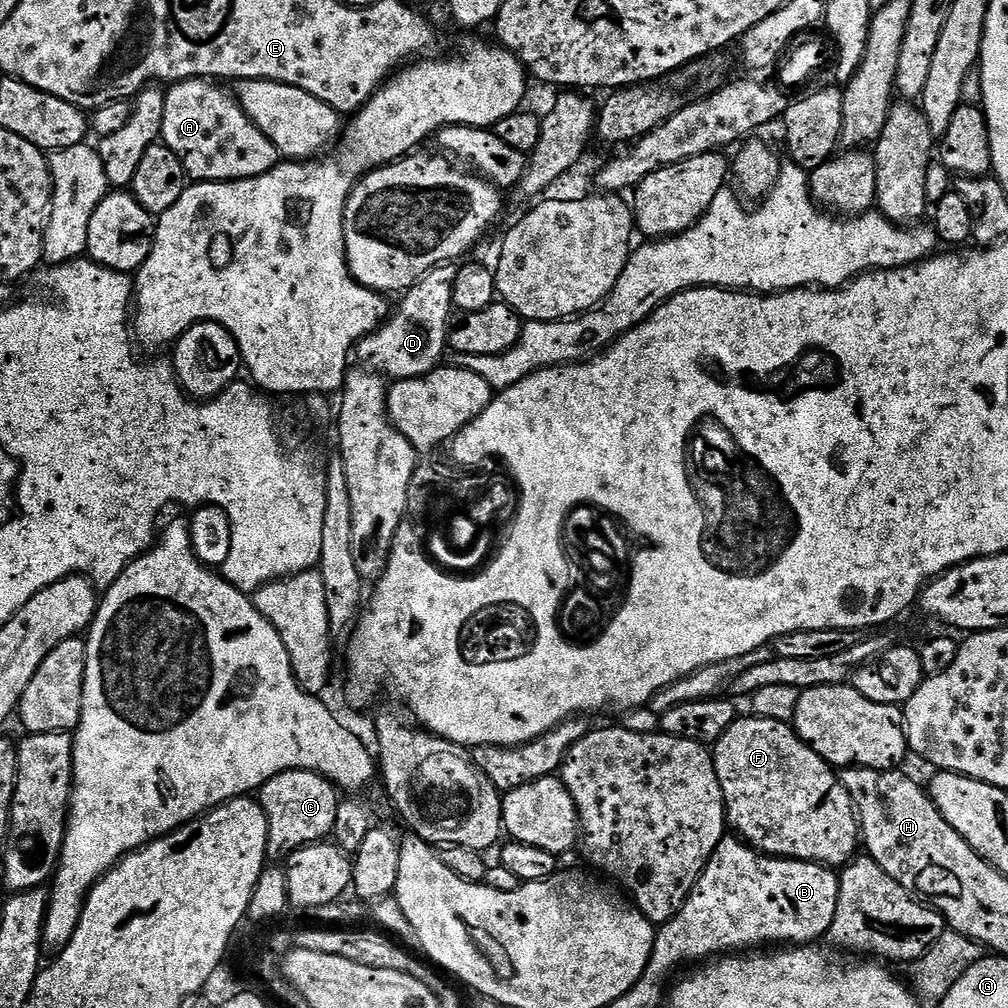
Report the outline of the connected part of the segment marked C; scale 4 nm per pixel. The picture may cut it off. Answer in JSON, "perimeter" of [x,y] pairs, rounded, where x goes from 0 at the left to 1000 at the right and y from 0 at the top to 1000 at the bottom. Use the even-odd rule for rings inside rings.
{"perimeter":[[[295,762],[268,772],[268,776],[257,782],[256,793],[264,808],[266,847],[274,855],[285,854],[288,846],[328,830],[338,795],[332,778],[314,766],[301,766]]]}

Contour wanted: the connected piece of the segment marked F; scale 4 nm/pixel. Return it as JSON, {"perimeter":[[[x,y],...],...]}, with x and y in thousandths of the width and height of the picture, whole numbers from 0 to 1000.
{"perimeter":[[[747,708],[735,709],[726,717],[724,724],[716,728],[716,732],[705,743],[705,748],[708,764],[712,768],[712,780],[716,780],[721,820],[747,841],[763,849],[803,853],[822,859],[836,859],[850,848],[855,837],[853,815],[849,812],[849,802],[843,788],[831,777],[826,759],[820,758],[790,727],[785,717],[766,715]]]}

